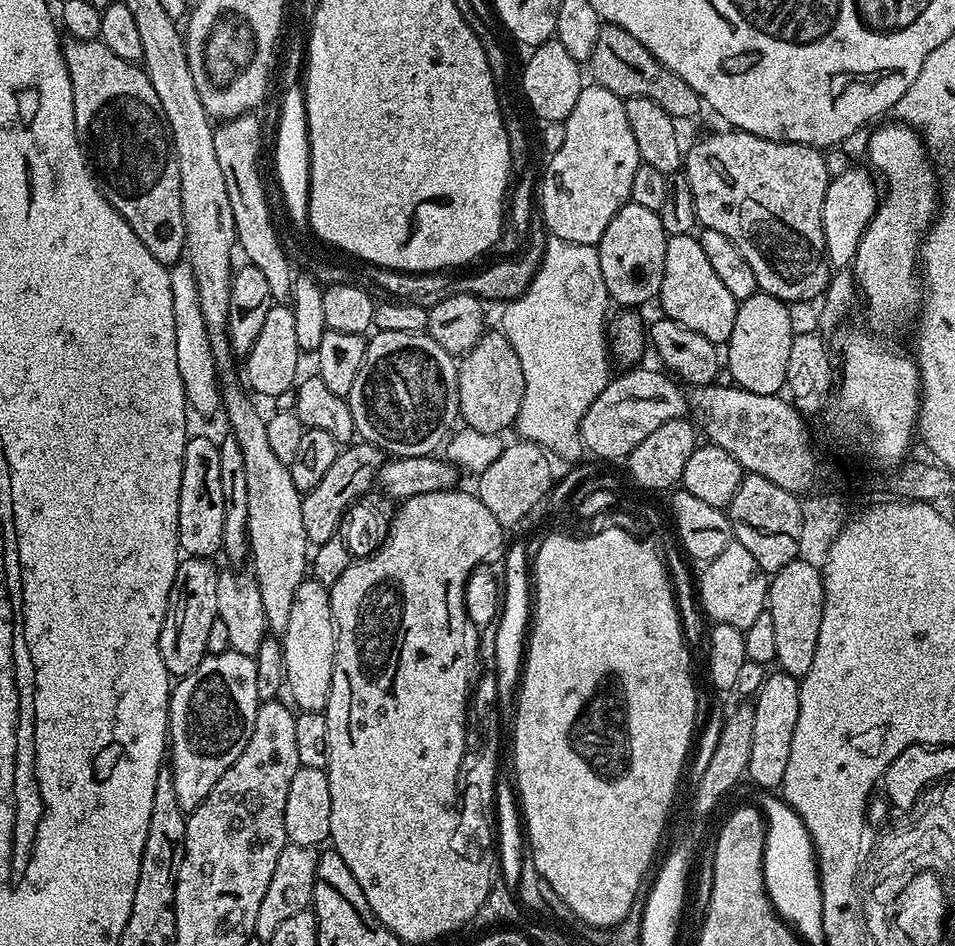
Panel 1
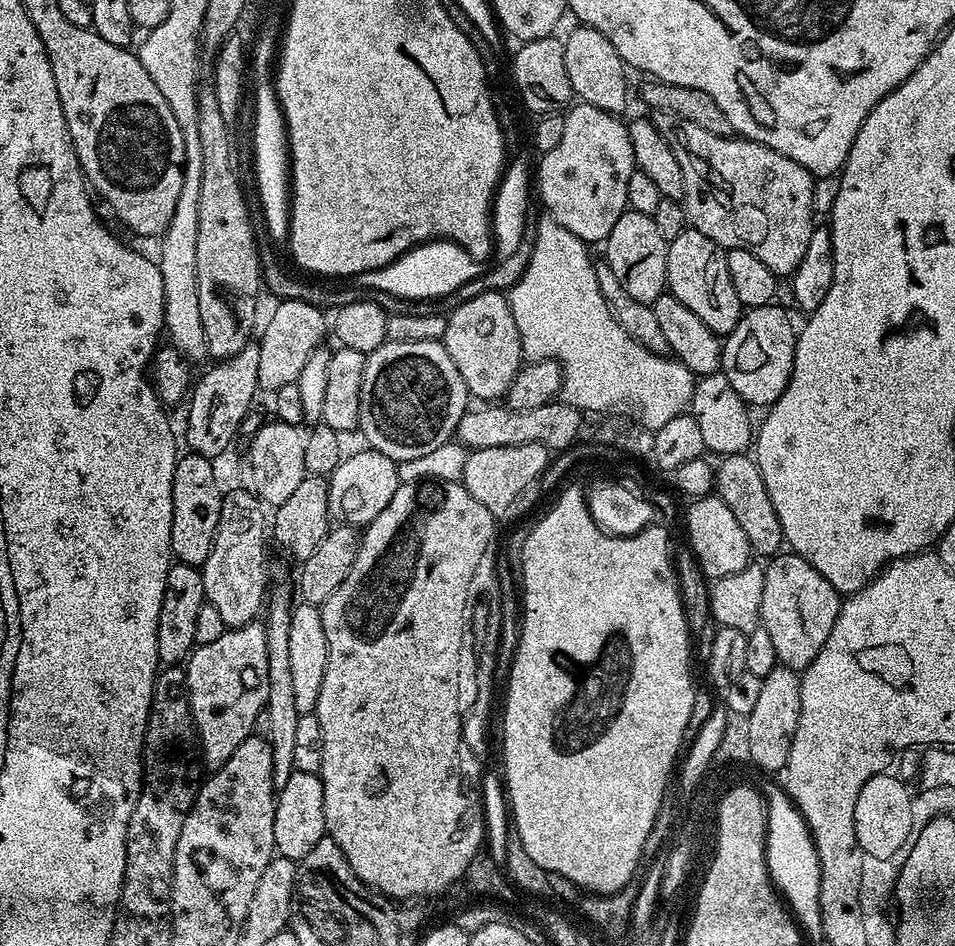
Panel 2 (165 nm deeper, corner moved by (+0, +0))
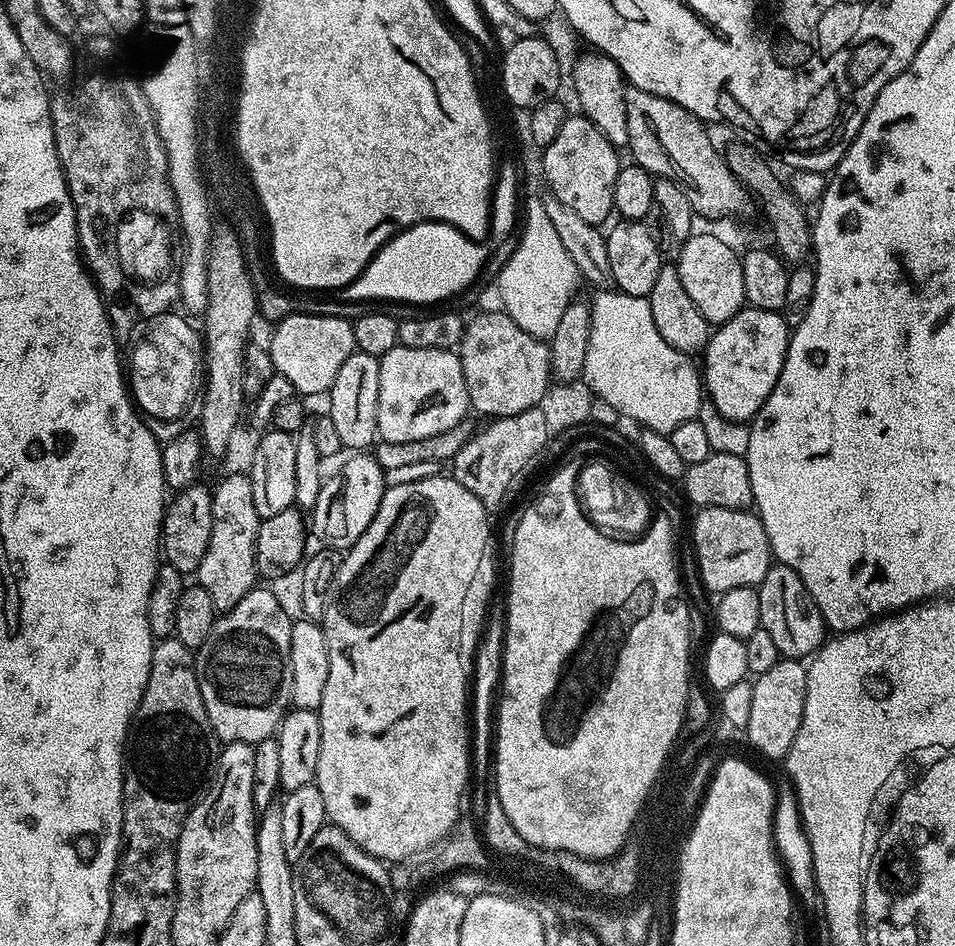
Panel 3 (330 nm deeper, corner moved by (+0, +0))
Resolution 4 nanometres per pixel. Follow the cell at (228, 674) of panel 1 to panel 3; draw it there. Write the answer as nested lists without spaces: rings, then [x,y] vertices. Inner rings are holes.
[[[257,586],[251,588],[246,594],[246,598],[242,598],[242,602],[238,602],[238,606],[234,606],[229,612],[217,615],[214,626],[210,630],[210,638],[206,638],[206,642],[195,653],[196,673],[198,674],[198,686],[202,690],[202,702],[206,706],[206,714],[210,726],[214,730],[217,740],[224,744],[233,744],[234,742],[246,742],[250,745],[256,745],[262,742],[262,738],[267,736],[275,736],[277,728],[280,727],[280,721],[284,719],[285,712],[289,711],[292,704],[292,671],[290,670],[290,634],[292,633],[292,625],[294,620],[287,616],[285,610],[279,606],[278,601],[274,598],[271,587]]]

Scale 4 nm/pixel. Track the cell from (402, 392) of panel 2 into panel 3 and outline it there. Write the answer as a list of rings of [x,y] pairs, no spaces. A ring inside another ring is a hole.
[[[398,346],[379,357],[378,370],[378,418],[376,431],[380,440],[390,442],[414,442],[442,434],[450,426],[458,426],[460,420],[469,415],[466,378],[462,378],[462,362],[452,350],[414,350]]]

